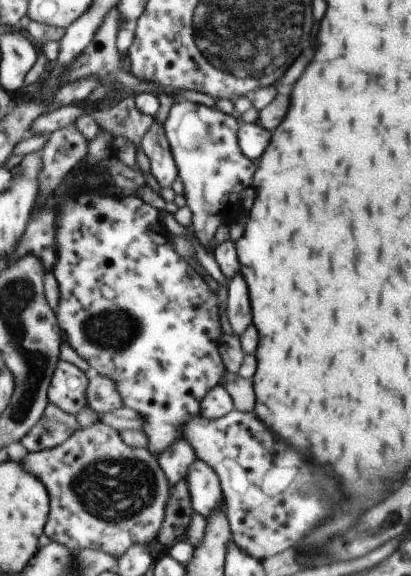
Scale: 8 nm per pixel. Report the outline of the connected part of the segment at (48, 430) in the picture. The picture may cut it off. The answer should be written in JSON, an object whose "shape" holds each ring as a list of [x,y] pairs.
{"shape":[[[51,403],[39,424],[23,438],[23,445],[30,452],[46,451],[67,442],[83,426],[78,416],[65,412]]]}

